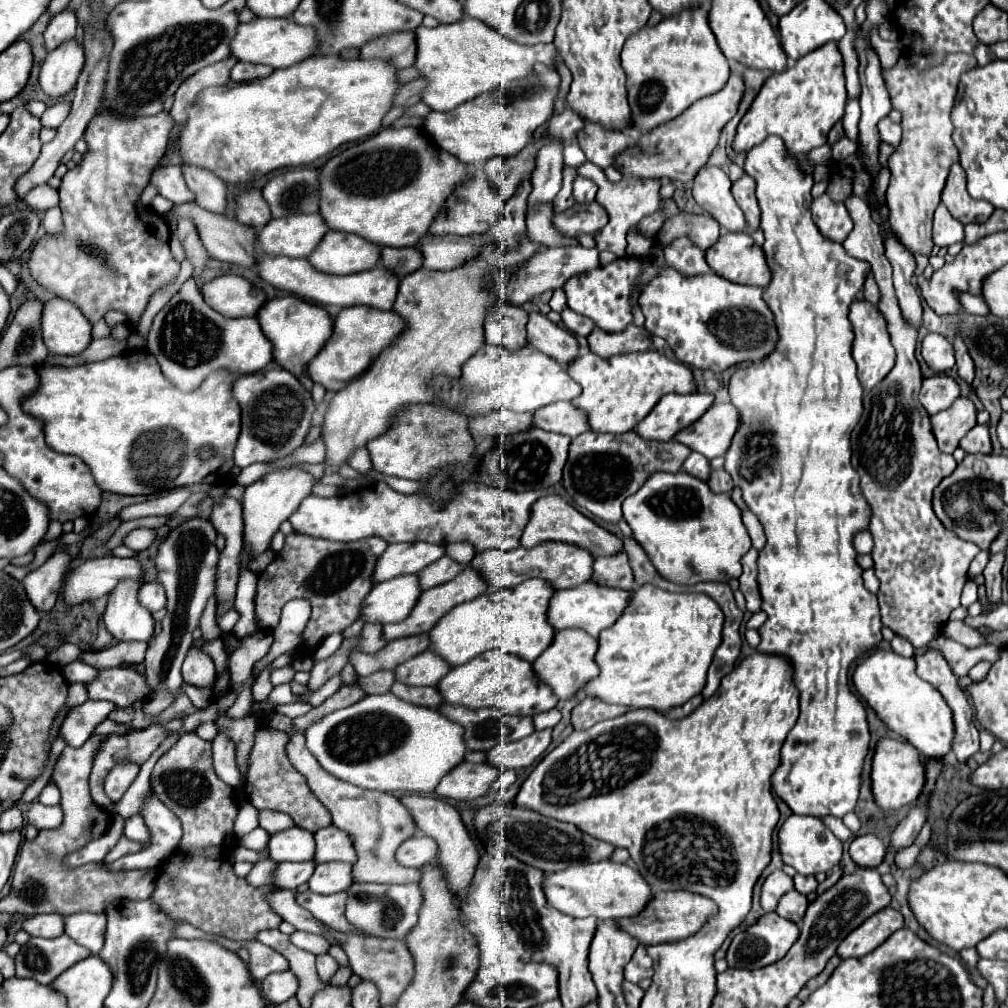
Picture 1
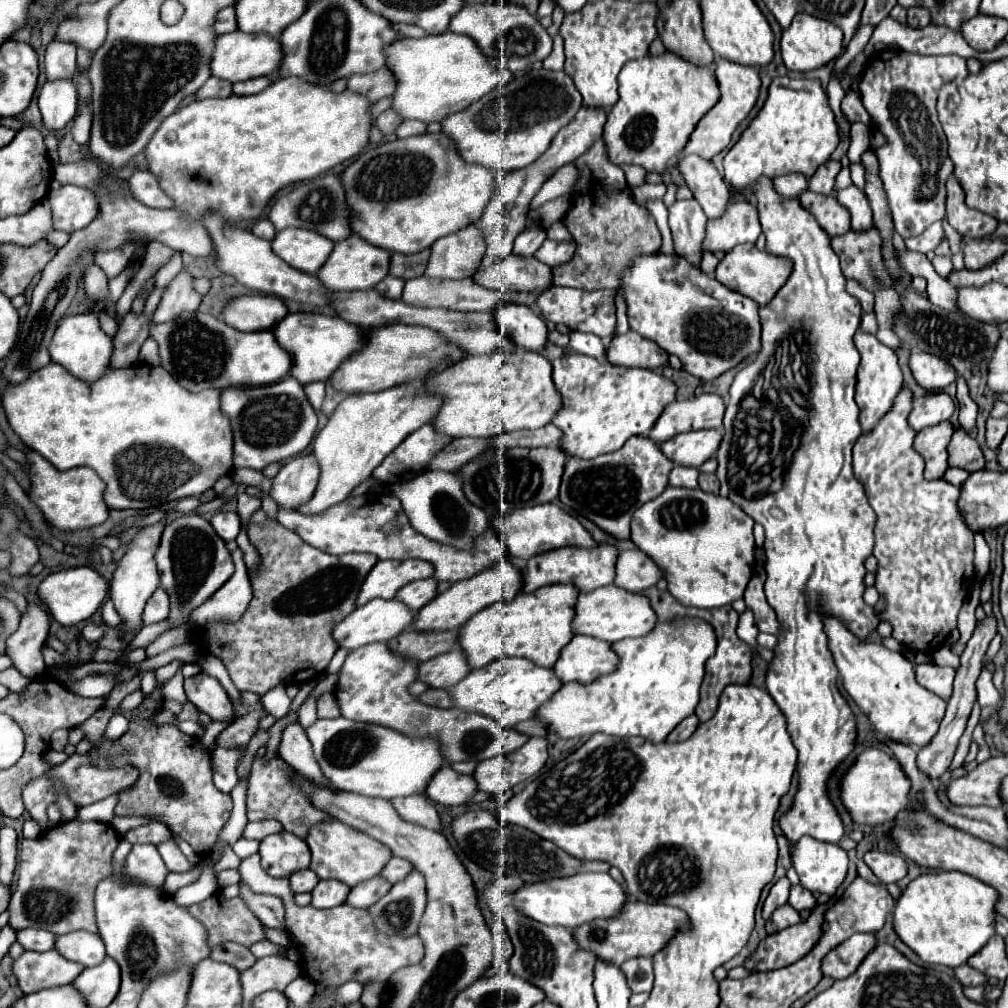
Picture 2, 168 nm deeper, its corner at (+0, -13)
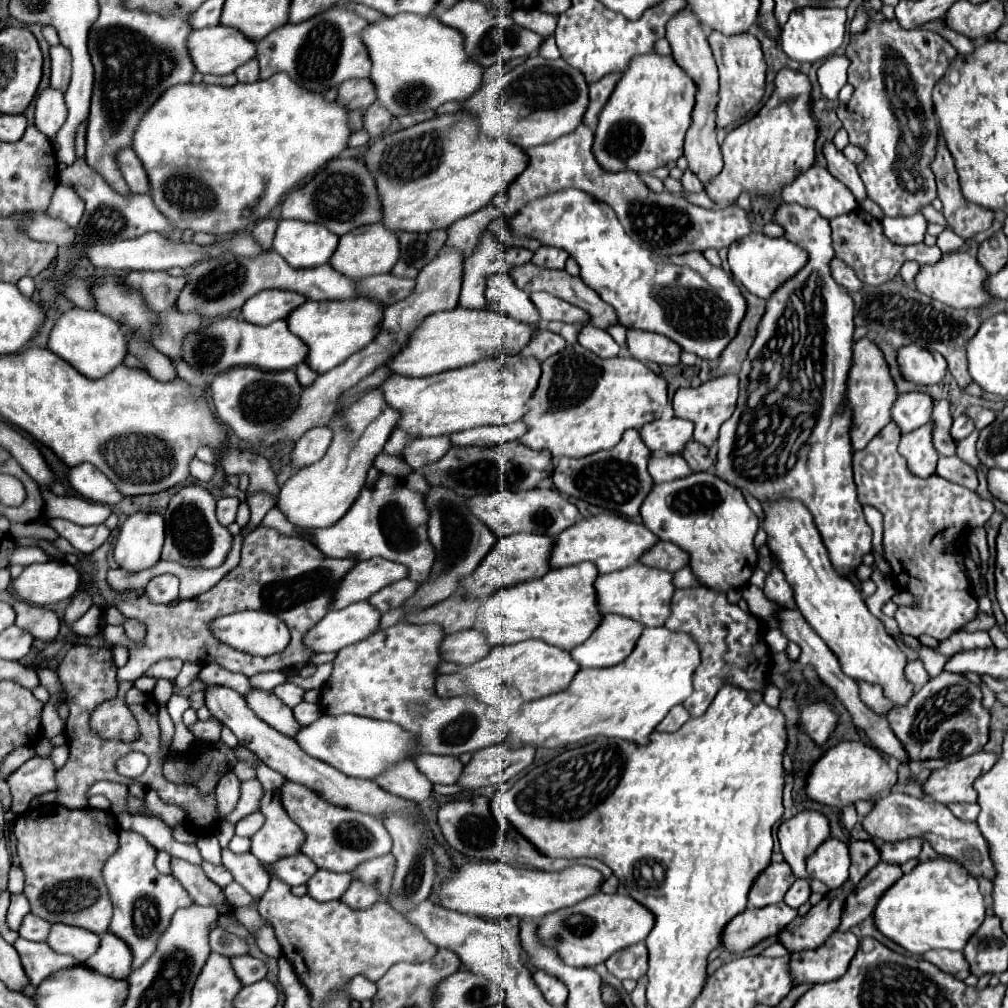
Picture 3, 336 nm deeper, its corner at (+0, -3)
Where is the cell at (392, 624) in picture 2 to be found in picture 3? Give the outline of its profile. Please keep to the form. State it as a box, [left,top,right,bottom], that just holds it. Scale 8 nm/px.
[305,600,383,652]

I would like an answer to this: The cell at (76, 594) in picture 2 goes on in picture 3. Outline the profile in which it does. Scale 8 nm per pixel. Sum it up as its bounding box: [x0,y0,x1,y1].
[13,560,81,606]

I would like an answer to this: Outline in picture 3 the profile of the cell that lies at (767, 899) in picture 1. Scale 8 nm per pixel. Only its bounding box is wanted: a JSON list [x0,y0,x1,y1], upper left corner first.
[749,862,795,908]

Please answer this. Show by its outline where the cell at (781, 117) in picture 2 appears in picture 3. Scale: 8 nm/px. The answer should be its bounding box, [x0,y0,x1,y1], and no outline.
[707,68,819,204]

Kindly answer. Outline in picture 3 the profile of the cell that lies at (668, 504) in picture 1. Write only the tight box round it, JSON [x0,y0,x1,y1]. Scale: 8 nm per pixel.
[641,472,759,592]

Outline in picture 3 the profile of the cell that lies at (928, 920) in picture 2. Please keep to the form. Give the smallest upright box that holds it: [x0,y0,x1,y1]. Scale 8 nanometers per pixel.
[873,858,985,954]

